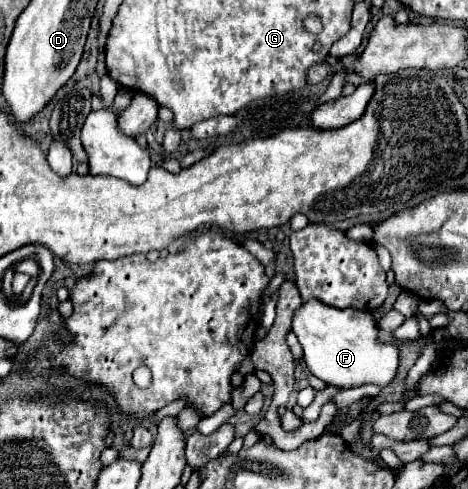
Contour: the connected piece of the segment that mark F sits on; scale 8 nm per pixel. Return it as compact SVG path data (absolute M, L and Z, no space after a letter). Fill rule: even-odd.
M307 301L303 303L293 319L293 333L297 335L299 343L303 345L305 351L305 365L309 367L309 371L323 379L327 385L333 387L341 387L341 389L351 389L351 387L359 387L359 385L391 385L395 375L397 375L397 367L399 367L399 347L397 345L385 345L379 339L379 327L375 317L369 311L359 311L359 309L335 309L329 307L321 301Z

